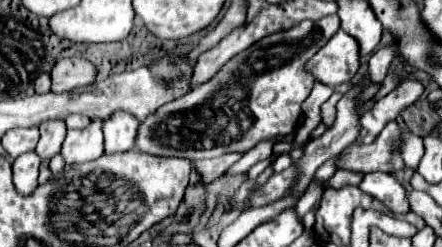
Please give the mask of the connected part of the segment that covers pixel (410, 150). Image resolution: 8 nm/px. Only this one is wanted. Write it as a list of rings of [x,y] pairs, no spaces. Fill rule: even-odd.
[[[401,115],[397,116],[396,121],[402,130],[402,140],[399,150],[403,161],[406,166],[416,172],[417,166],[425,151],[423,139],[409,130]]]

